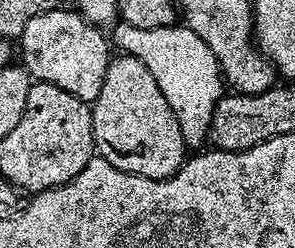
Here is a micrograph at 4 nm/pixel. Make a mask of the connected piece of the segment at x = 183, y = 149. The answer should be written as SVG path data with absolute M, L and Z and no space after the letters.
M122 52L111 57L108 72L104 72L104 88L100 88L100 96L93 102L90 115L97 157L108 160L108 164L112 164L112 168L120 172L152 180L164 180L175 175L188 156L188 147L183 140L179 121L176 120L168 100L165 99L164 92L160 92L152 72L148 72L148 68L144 68L141 60L133 58L131 54Z

